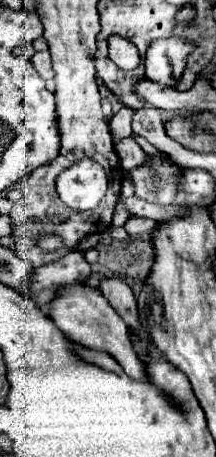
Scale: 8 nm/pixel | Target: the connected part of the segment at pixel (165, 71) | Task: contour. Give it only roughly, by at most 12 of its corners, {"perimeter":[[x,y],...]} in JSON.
{"perimeter":[[183,38],[153,40],[147,78],[171,86],[193,50]]}

